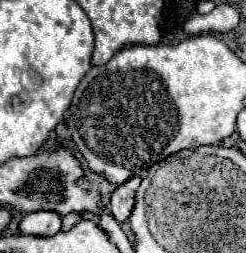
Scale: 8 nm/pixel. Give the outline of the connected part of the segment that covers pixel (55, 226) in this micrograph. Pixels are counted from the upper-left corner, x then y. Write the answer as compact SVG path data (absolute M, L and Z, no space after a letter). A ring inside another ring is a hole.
M31 212L19 224L19 232L25 236L53 236L61 228L61 216L55 212Z

